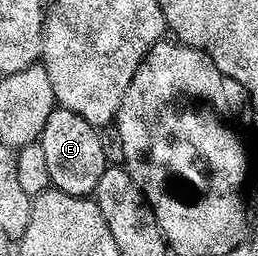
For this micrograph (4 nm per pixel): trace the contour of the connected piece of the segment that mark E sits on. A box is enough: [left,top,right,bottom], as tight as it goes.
[39,105,107,196]

